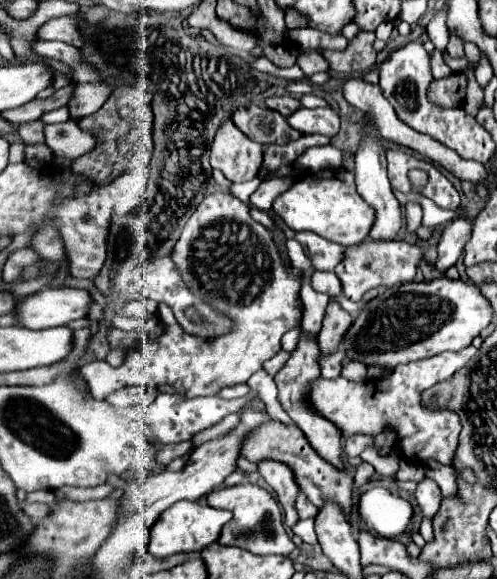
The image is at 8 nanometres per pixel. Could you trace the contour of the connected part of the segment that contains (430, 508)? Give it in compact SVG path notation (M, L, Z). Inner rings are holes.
M425 478L423 486L417 486L415 498L417 498L417 504L419 504L421 510L423 510L423 516L433 518L433 516L437 514L437 508L439 508L439 504L441 504L441 498L443 498L443 496L441 496L439 486L437 486L433 480Z

